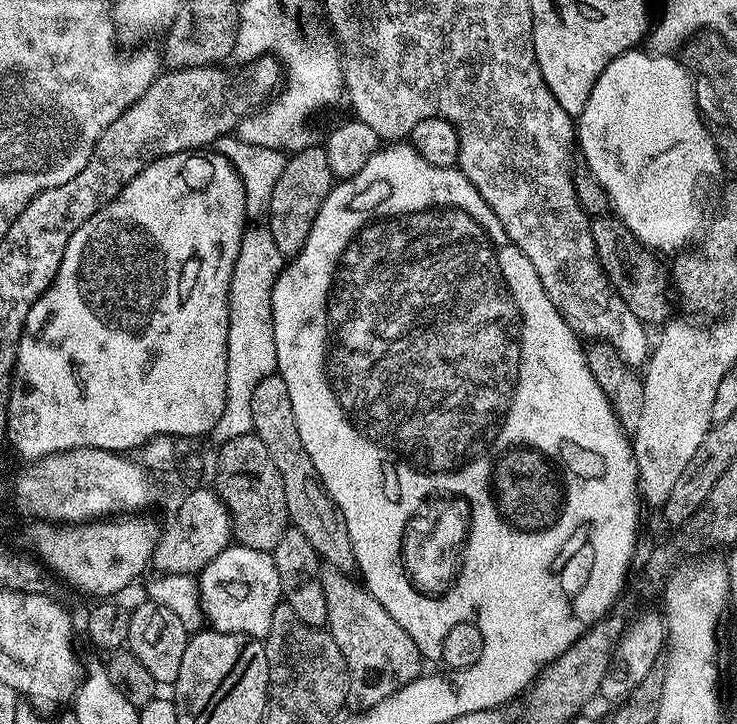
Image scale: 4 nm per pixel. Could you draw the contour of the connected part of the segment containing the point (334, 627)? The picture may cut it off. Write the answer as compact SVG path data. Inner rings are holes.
M324 564L320 570L322 594L326 594L326 631L338 642L342 658L348 667L348 690L353 701L361 700L361 705L371 706L382 702L402 686L422 675L422 657L414 638L386 614L382 602L369 594L368 589L352 581L347 572Z

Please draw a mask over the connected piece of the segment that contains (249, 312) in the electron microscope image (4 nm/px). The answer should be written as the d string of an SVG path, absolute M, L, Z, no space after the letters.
M267 226L245 227L238 258L234 262L234 274L230 278L228 295L226 406L222 410L222 418L218 418L210 433L211 439L216 439L217 445L252 432L254 410L250 407L250 402L254 399L254 389L257 388L258 382L262 382L262 378L276 372L272 291L285 263L286 258L278 250Z

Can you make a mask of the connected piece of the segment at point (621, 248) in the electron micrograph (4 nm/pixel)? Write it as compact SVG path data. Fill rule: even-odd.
M611 219L592 220L594 246L600 265L603 266L604 273L608 276L608 283L622 298L622 302L630 306L630 314L634 314L634 318L641 320L645 326L663 325L673 315L671 314L672 304L668 301L670 280L666 275L666 268L664 270L656 260L647 260L646 257L640 256L646 251L645 245L638 242L634 233L625 224L621 224L619 219Z

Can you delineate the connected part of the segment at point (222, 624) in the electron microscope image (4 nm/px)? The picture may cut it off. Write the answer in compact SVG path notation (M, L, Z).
M239 546L224 548L199 572L198 587L207 623L215 631L251 636L253 640L263 640L270 634L274 610L282 603L278 566L274 566L271 552Z

